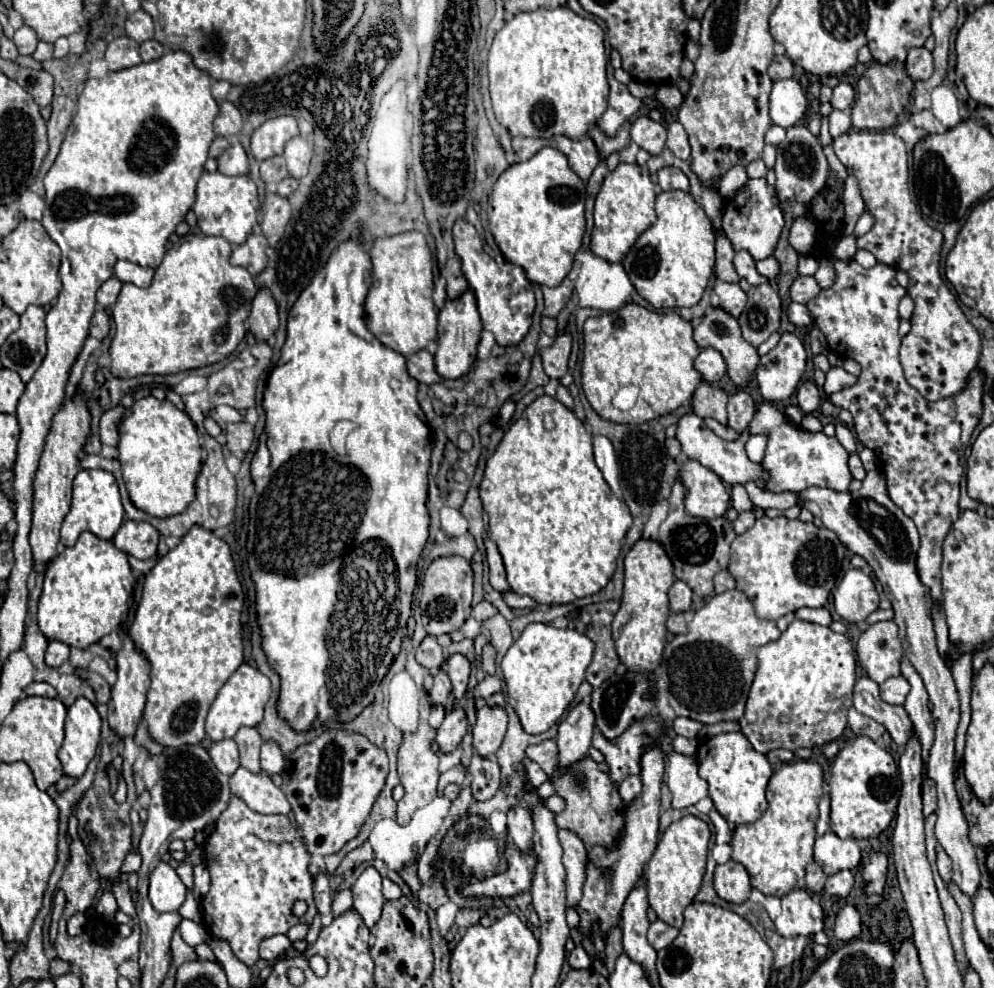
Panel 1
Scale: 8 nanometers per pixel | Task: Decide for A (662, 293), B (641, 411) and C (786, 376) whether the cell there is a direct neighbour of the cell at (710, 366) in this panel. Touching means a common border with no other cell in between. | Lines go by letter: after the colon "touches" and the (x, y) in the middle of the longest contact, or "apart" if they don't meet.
A: apart
B: touches (695, 367)
C: apart

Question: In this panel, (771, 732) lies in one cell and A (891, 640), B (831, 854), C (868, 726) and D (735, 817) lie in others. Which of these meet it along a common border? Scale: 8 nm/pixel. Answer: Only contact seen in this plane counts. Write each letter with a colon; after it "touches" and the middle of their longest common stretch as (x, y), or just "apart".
A: touches (856, 655)
B: apart
C: touches (847, 717)
D: touches (751, 743)

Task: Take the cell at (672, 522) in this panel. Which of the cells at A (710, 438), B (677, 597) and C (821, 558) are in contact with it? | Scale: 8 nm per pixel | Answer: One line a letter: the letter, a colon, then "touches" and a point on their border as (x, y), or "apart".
A: apart
B: touches (688, 585)
C: touches (729, 550)

